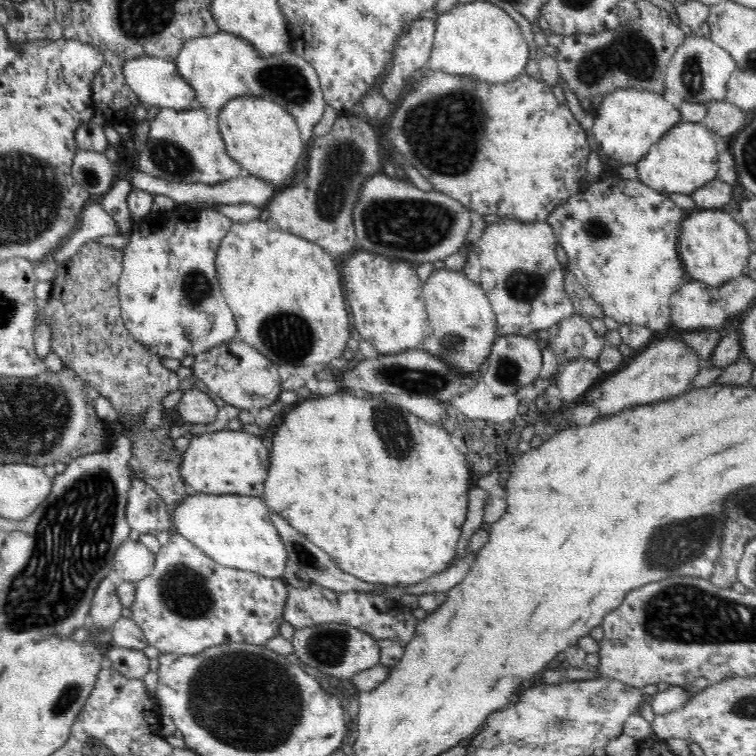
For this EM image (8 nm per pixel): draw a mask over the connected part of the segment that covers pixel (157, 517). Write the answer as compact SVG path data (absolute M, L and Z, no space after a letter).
M143 480L132 482L128 494L126 517L131 529L144 535L158 535L160 532L173 532L170 522L171 508Z

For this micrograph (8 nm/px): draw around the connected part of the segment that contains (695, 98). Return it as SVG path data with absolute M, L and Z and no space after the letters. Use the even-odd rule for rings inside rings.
M692 30L688 31L684 43L668 61L663 84L686 102L709 104L711 101L724 101L728 79L736 68L738 66L728 51L717 46L710 38L705 38L698 30Z

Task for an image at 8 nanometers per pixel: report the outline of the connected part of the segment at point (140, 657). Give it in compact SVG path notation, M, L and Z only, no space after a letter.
M111 646L106 650L107 664L125 678L141 680L149 671L149 659L143 650Z

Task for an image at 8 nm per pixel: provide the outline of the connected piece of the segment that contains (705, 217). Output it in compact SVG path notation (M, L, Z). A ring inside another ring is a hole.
M722 208L702 209L683 219L681 228L677 249L685 274L692 276L688 280L706 283L715 290L730 278L745 274L753 250L746 229L736 223L730 212L722 212Z

